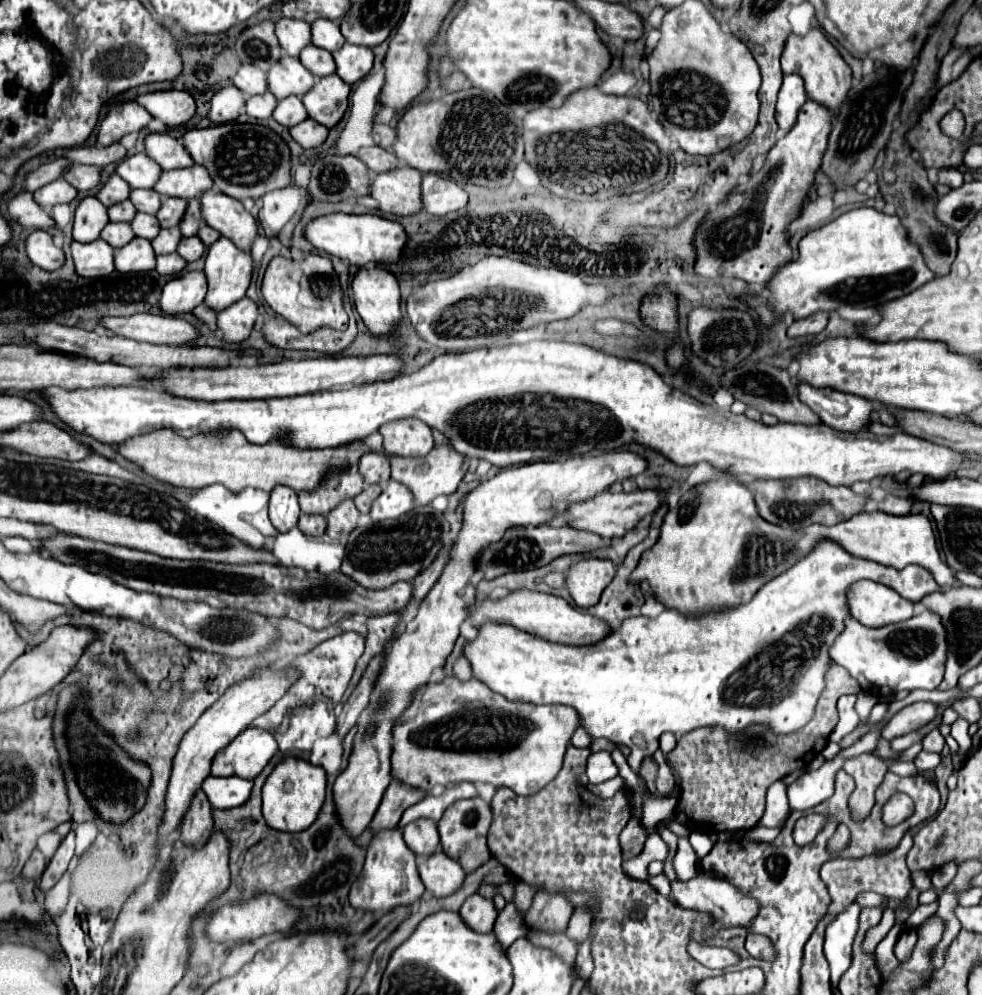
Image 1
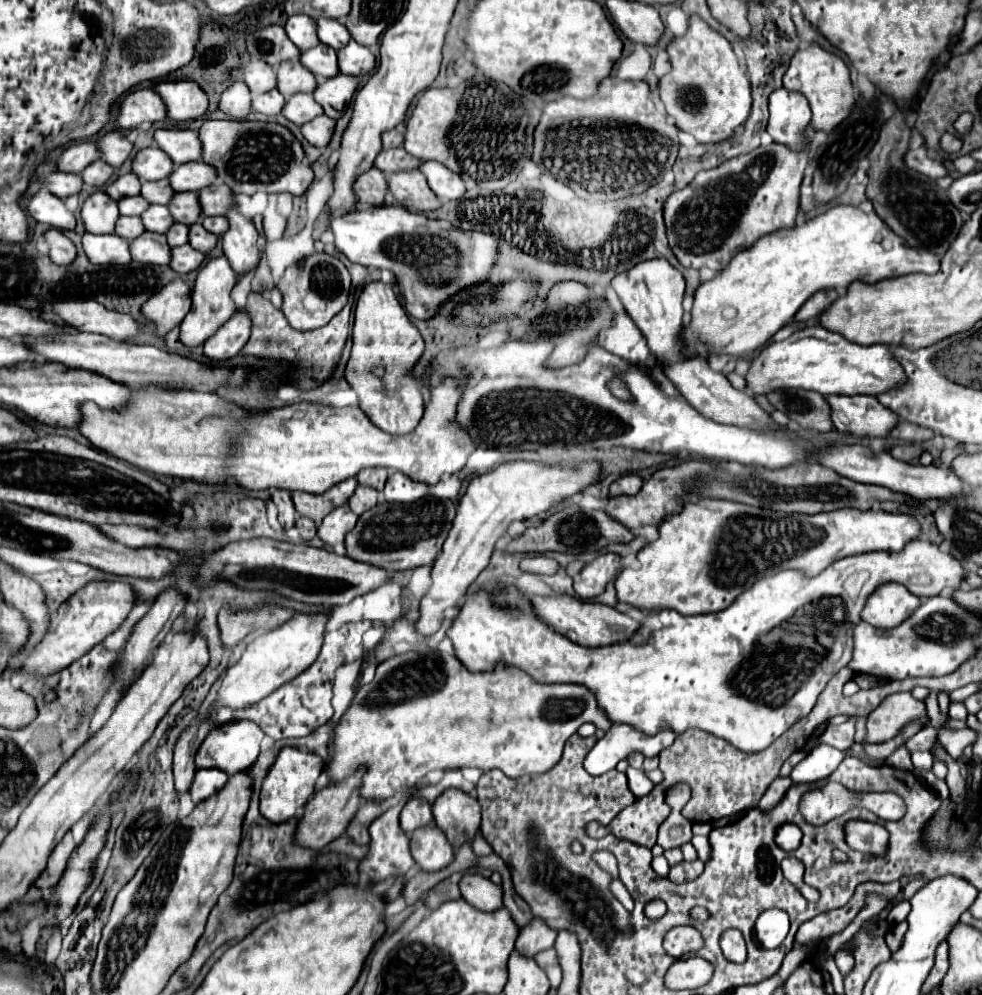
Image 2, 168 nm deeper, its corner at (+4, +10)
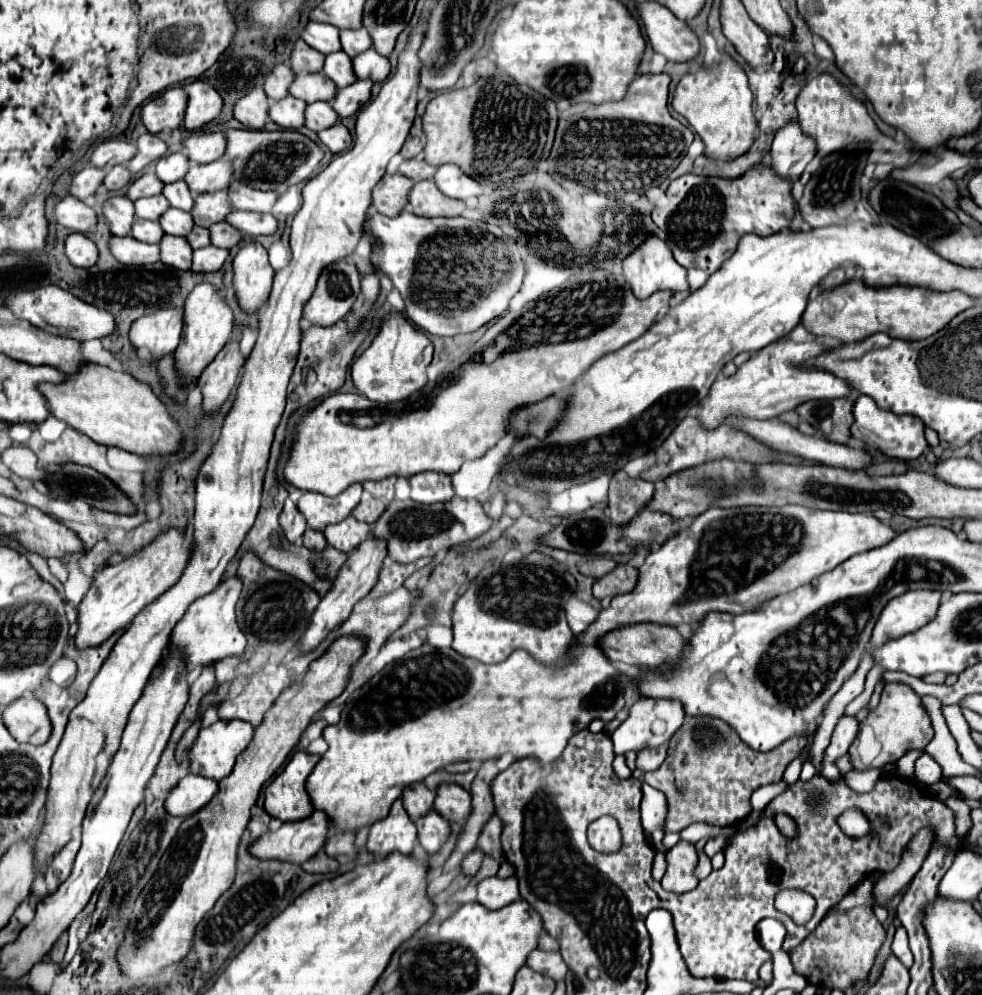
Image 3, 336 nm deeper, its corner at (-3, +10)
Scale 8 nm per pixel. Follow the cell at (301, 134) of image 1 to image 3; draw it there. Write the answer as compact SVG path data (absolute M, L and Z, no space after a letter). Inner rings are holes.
M335 122L331 128L325 128L325 130L319 132L319 140L333 154L339 154L339 152L343 152L351 144L351 134L349 134L349 130L341 122Z

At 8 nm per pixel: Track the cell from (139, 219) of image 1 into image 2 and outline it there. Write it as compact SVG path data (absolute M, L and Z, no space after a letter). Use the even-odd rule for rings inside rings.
M152 204L152 206L142 214L142 222L144 222L146 230L166 234L166 230L170 230L170 226L174 224L174 218L170 216L168 206Z

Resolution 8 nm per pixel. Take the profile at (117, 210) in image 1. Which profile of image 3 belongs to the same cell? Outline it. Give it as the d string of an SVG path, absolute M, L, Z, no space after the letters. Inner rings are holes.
M157 194L157 196L151 196L151 198L141 198L135 202L135 214L139 218L145 218L145 220L157 220L161 218L163 210L169 208L169 202L163 194Z

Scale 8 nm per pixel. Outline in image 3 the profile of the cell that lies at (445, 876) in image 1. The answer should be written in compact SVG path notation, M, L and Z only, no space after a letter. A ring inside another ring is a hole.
M435 810L425 814L425 818L417 820L417 830L419 830L419 844L427 850L427 854L437 854L441 846L449 840L451 836L451 826L445 822Z

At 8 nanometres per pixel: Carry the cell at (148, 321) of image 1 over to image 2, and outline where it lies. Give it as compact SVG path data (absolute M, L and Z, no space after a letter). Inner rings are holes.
M94 300L48 302L48 306L54 310L54 314L64 324L68 324L76 330L82 330L82 332L94 332L94 334L114 338L118 342L142 332L142 326L138 322L134 322L128 314L120 314L116 310L106 310L102 304L98 304Z

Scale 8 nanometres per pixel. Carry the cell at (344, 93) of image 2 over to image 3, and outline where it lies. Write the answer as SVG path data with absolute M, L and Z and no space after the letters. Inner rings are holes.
M357 78L353 84L339 88L333 98L333 110L341 118L357 114L357 110L371 98L371 86L373 86L373 82Z

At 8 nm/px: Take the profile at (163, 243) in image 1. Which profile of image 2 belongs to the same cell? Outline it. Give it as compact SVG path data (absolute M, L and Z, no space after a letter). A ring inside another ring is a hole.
M174 224L168 232L166 232L166 238L168 238L168 244L174 248L174 246L182 246L188 242L188 226L182 226L182 224Z

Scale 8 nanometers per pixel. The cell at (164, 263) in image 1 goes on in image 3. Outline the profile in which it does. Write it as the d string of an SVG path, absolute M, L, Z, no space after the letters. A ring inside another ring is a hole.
M205 246L199 250L193 250L193 272L215 272L223 266L225 258L229 256L229 250L221 250L215 246Z

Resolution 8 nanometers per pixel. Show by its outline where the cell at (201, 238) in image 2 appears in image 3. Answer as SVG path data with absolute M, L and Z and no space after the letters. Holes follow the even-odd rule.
M227 222L213 224L209 232L211 232L211 244L217 248L227 248L227 250L233 248L243 238L243 234L237 234L237 230L233 230Z

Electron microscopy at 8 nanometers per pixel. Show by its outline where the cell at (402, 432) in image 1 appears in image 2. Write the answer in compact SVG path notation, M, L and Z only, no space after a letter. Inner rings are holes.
M370 282L356 304L356 320L352 330L352 352L344 370L344 378L358 394L360 408L376 426L390 434L408 434L416 428L424 412L424 398L416 380L416 366L424 354L424 340L412 326L396 292L382 284Z

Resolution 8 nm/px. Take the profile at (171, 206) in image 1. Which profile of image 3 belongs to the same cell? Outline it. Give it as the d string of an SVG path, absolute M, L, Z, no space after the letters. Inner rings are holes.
M223 190L223 192L213 192L213 194L199 194L195 198L191 216L197 226L209 228L211 224L221 222L225 218L225 214L229 214L229 210L231 210L231 206L229 206L229 200L225 198L225 190Z

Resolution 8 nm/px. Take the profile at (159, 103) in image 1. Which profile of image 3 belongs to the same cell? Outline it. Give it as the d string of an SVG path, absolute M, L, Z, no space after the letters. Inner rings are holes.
M195 80L195 82L185 84L183 88L189 98L187 110L185 110L185 120L183 120L187 130L197 130L219 116L223 100L211 84Z

